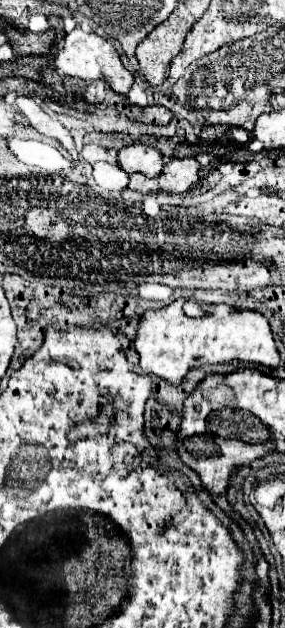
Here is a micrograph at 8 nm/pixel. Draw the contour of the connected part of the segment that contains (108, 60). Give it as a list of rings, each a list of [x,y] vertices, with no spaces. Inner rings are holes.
[[[74,28],[70,34],[64,36],[64,44],[56,54],[56,68],[66,72],[72,78],[80,78],[84,82],[104,80],[112,86],[112,90],[116,94],[128,94],[128,90],[132,88],[132,82],[134,82],[132,74],[122,66],[116,48],[108,40],[104,40],[96,34],[84,32],[82,28]]]

